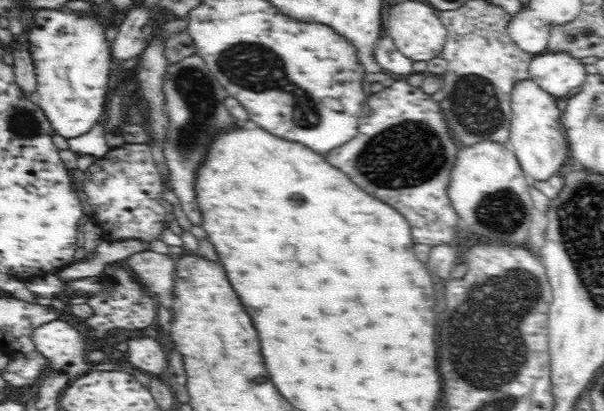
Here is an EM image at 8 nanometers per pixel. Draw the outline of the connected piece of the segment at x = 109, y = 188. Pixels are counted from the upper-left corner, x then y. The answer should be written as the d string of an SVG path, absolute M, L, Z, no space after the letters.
M125 143L121 147L110 149L106 156L97 157L97 160L84 172L82 184L87 204L91 206L93 216L97 218L97 224L101 226L109 242L119 239L141 239L151 242L154 239L160 239L162 230L167 226L167 220L171 215L161 204L164 182L157 169L157 164L153 161L153 154L148 143Z

